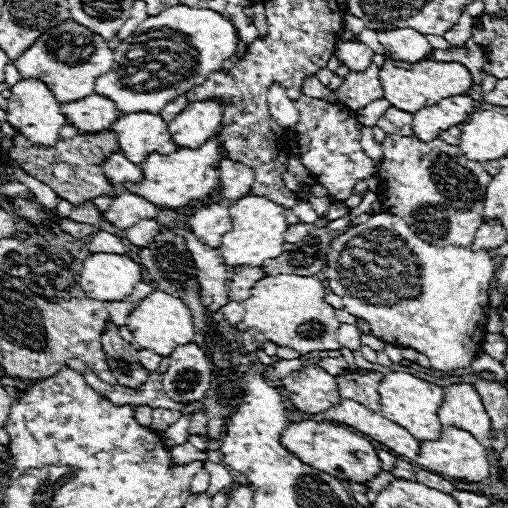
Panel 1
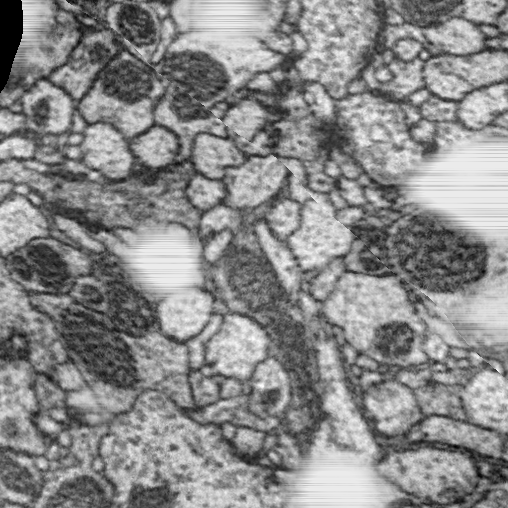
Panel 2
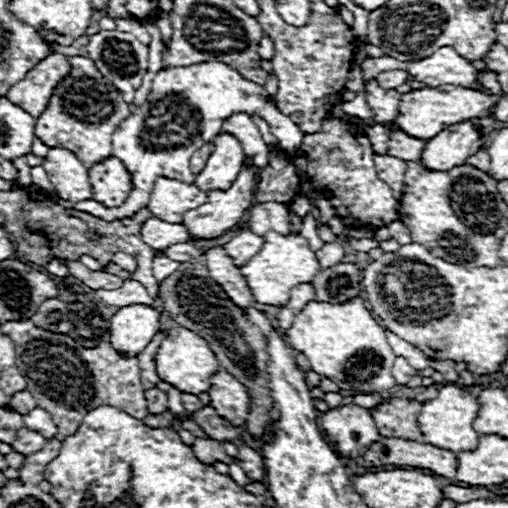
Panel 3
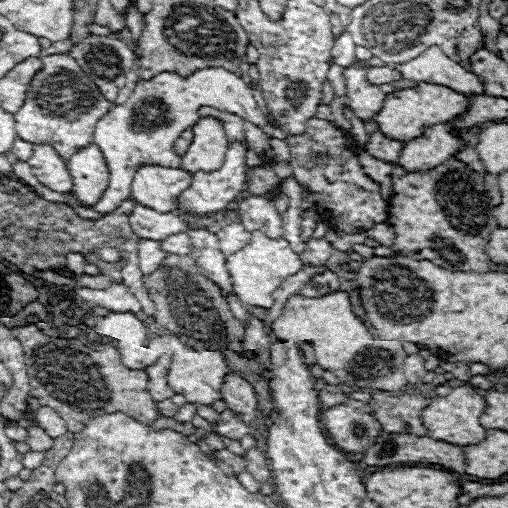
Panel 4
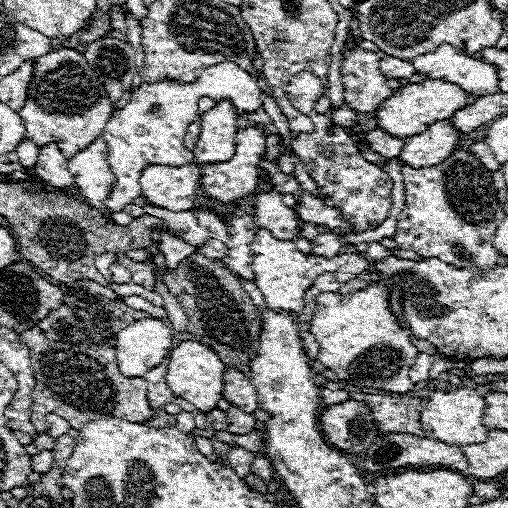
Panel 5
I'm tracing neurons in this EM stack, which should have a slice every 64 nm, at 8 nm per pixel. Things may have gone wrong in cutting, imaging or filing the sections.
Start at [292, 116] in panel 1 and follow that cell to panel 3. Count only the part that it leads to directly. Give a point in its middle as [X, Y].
[185, 109]

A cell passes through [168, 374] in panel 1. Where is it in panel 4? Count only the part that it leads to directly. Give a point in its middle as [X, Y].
[241, 398]

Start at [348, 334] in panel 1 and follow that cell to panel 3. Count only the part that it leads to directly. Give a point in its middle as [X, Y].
[401, 370]

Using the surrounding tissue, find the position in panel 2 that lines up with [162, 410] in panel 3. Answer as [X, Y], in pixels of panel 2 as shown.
[208, 399]

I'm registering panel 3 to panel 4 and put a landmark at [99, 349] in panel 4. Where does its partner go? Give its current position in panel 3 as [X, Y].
[91, 344]

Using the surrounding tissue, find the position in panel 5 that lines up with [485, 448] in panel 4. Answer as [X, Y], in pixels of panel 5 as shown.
[486, 448]

